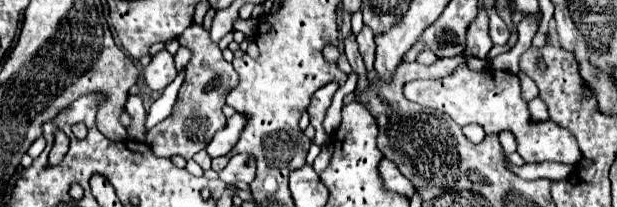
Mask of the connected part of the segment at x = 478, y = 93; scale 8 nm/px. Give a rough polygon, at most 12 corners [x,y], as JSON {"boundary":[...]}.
{"boundary":[[466,63],[410,81],[412,101],[486,135],[526,163],[582,159],[576,137],[532,121],[514,73]]}

